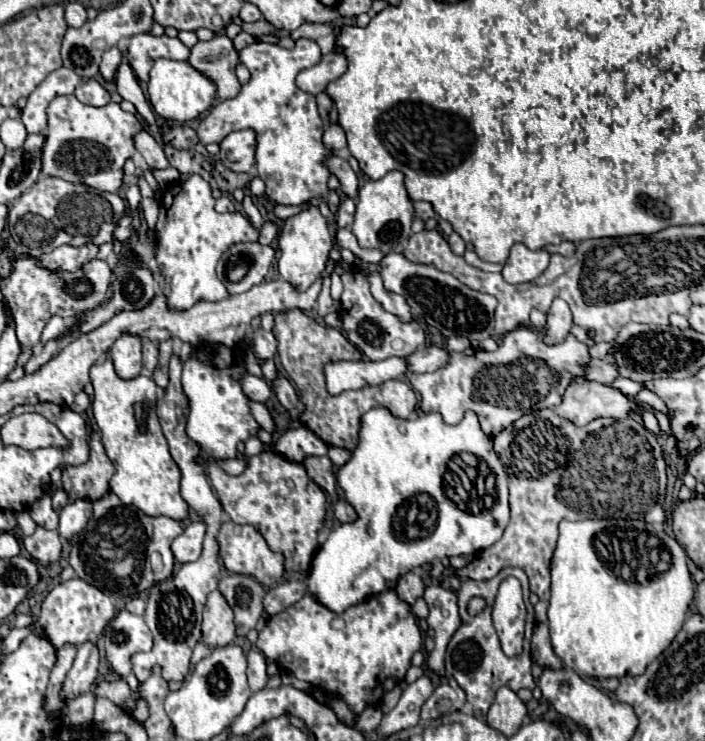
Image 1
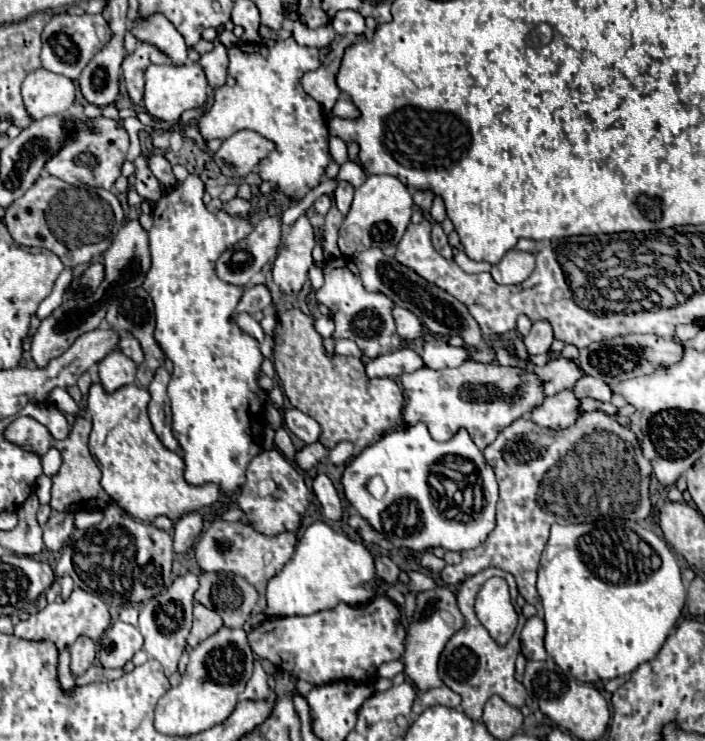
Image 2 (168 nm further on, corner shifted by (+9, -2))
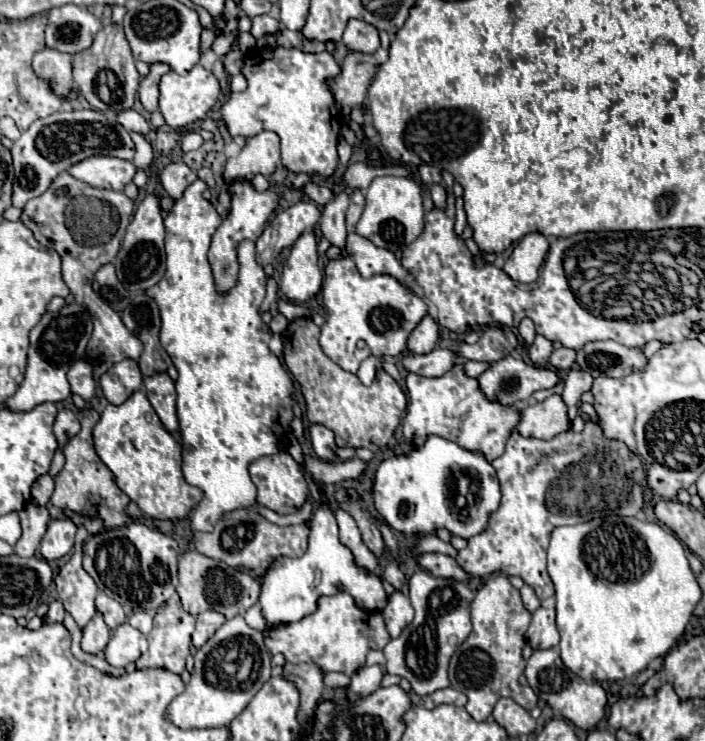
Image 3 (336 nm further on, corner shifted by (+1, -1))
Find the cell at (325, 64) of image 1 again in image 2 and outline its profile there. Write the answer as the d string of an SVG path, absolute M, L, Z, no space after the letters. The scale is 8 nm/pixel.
M350 35L350 41L342 39L338 43L338 49L334 51L334 59L328 65L322 65L316 71L306 73L300 83L304 87L304 91L314 97L326 111L332 111L336 99L340 97L340 87L336 85L336 75L340 71L340 61L342 61L342 49L350 47L352 43L356 43L356 37Z

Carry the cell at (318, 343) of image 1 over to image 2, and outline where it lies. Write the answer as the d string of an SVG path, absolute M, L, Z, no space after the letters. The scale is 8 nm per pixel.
M288 309L278 315L274 343L274 367L284 395L292 407L318 421L322 427L320 443L326 449L332 449L340 441L350 441L356 451L362 451L400 423L404 395L398 383L390 377L368 379L364 363L356 357L328 357L322 337L312 327L312 319L300 309Z

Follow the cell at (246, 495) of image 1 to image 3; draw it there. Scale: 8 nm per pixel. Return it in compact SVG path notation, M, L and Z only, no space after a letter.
M278 452L274 456L262 456L254 464L250 464L250 476L258 488L256 502L274 510L280 516L296 512L308 498L308 482L302 472L302 466L288 452Z

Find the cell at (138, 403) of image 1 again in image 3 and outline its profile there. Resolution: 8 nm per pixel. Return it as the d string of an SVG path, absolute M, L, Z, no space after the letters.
M134 392L124 404L108 404L100 416L100 422L94 428L94 446L100 460L114 474L116 486L134 500L148 518L156 520L182 520L188 512L202 500L202 490L190 486L182 476L182 448L180 444L164 430L156 410L152 408L144 392Z

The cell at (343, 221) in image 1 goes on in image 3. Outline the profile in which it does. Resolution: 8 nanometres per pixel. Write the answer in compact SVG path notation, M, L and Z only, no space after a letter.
M340 192L336 194L336 198L324 206L324 212L322 212L322 218L320 218L320 230L324 234L324 238L344 250L346 248L346 208L348 208L348 200L350 196L346 192Z

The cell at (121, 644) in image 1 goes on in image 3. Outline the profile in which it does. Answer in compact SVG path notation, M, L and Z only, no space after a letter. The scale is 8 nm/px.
M122 624L112 632L110 642L104 648L104 656L112 666L128 666L136 662L142 650L146 648L148 648L146 636L140 630L132 628L130 624Z

